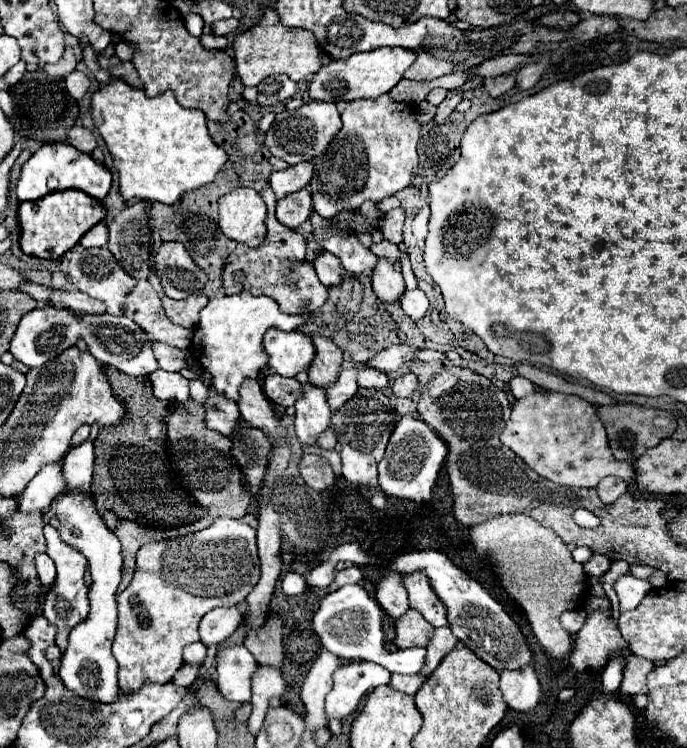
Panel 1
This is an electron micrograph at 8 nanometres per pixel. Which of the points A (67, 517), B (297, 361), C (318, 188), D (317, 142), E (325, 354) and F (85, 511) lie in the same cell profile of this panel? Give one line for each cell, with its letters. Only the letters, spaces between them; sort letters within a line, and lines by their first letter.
A F
B
C
D
E

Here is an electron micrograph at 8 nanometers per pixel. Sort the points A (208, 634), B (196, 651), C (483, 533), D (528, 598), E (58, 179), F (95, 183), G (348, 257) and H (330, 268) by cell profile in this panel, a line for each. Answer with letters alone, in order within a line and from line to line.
A
B
C D
E F
G
H

